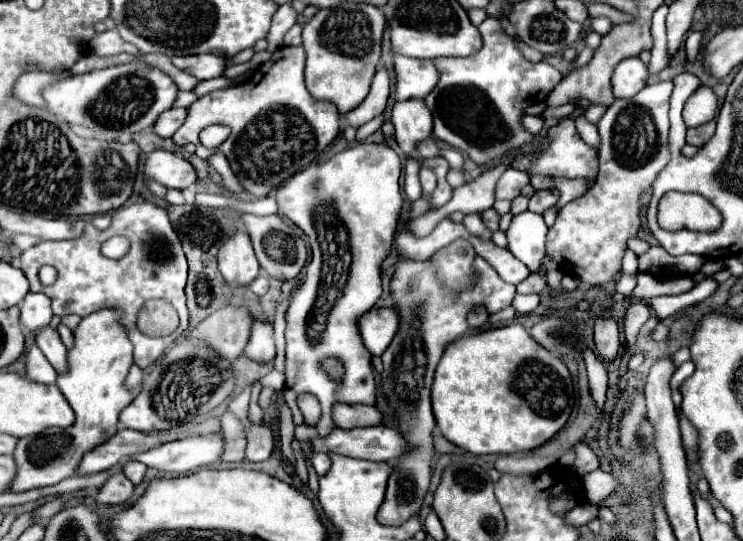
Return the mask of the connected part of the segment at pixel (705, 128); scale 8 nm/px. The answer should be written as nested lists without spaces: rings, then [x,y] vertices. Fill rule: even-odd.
[[[710,120],[710,122],[706,122],[702,126],[696,126],[696,128],[688,128],[686,144],[702,148],[714,136],[714,130],[716,130],[716,120]]]

